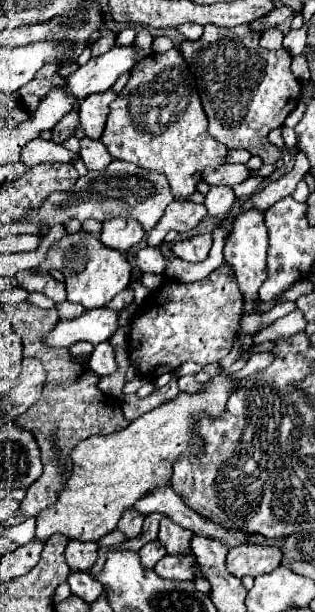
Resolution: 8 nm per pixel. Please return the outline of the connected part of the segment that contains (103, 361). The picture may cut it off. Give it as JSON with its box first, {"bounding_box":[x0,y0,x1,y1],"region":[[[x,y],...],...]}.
{"bounding_box":[89,343,117,375],"region":[[[99,343],[91,355],[89,367],[97,373],[97,375],[111,375],[117,369],[115,363],[115,351],[111,347],[111,343]]]}

